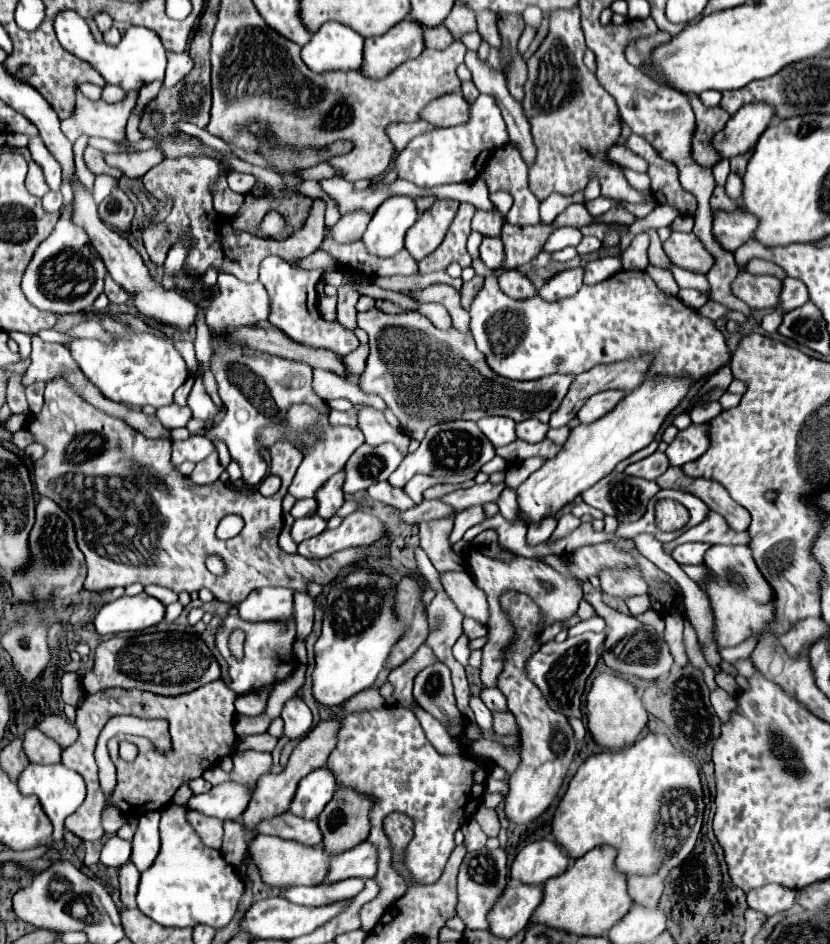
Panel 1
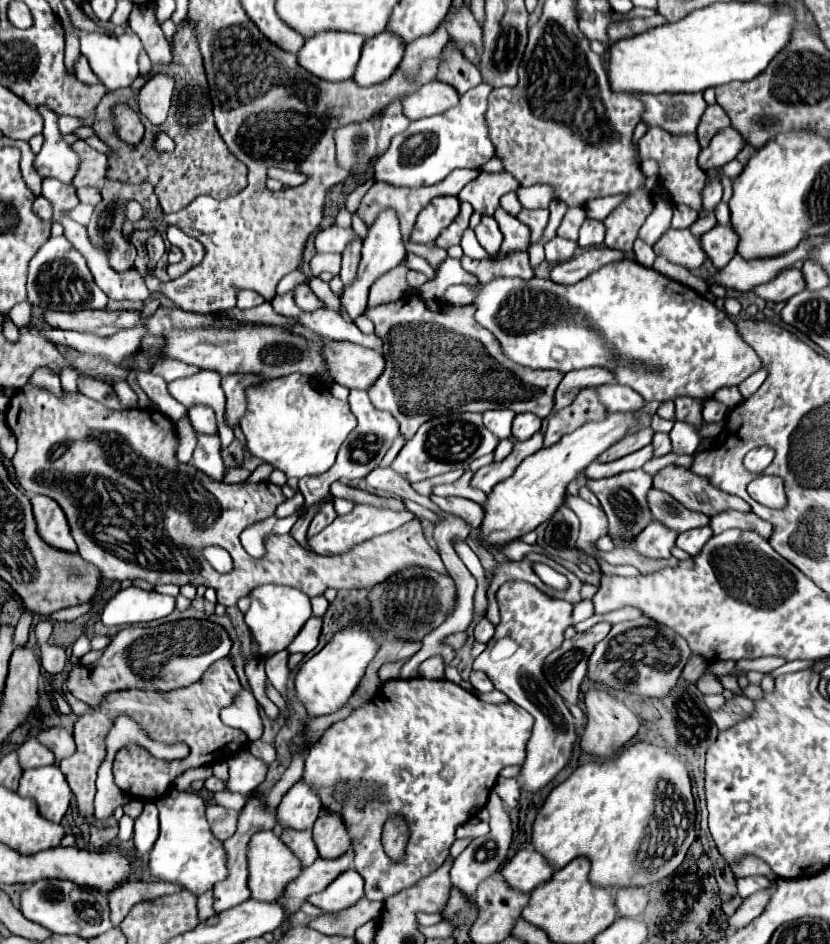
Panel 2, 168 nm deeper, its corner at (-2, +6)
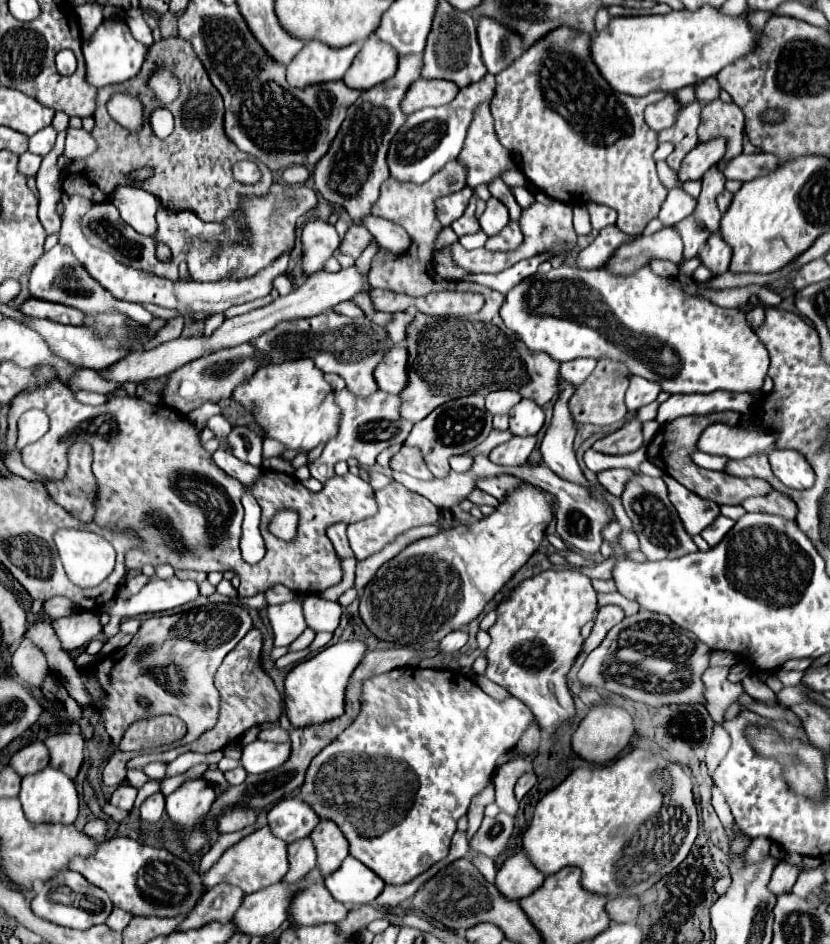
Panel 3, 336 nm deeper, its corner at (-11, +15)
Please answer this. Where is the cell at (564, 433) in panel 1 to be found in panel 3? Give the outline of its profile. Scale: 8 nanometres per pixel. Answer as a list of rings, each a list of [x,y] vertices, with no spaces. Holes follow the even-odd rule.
[[[511,437],[507,443],[501,443],[493,449],[489,453],[489,459],[505,467],[525,465],[535,443],[537,443],[537,437]]]

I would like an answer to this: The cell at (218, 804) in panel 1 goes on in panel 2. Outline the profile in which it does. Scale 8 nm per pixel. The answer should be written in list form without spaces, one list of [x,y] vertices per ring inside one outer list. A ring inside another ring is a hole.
[[[240,750],[228,760],[230,766],[230,778],[226,782],[226,788],[230,792],[240,792],[248,796],[266,776],[268,764],[264,764],[260,758],[252,756],[250,750]]]

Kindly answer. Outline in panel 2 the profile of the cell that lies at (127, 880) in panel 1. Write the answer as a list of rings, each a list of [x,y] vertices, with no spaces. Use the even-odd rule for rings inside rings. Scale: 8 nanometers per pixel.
[[[132,880],[122,884],[120,888],[112,890],[108,894],[110,904],[110,920],[114,926],[120,926],[120,922],[126,918],[130,908],[144,900],[154,900],[162,894],[168,894],[164,882],[146,882],[146,880]]]

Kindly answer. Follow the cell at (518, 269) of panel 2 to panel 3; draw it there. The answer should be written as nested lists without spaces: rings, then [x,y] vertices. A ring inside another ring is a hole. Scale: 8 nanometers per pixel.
[[[511,221],[503,233],[497,233],[495,237],[489,237],[485,243],[485,249],[489,251],[515,251],[523,243],[523,233],[519,229],[519,223]]]

